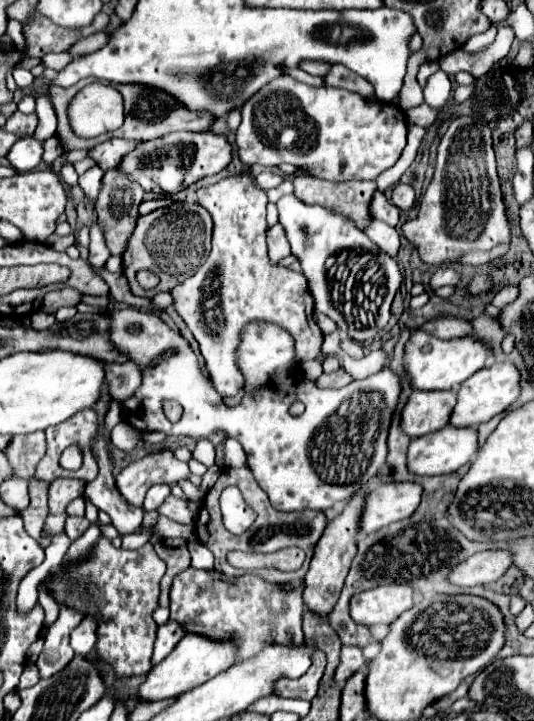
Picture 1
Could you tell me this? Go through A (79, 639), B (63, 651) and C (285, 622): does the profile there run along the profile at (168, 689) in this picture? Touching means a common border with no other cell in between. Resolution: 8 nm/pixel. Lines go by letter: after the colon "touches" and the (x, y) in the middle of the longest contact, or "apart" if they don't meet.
A: apart
B: apart
C: touches (216, 641)

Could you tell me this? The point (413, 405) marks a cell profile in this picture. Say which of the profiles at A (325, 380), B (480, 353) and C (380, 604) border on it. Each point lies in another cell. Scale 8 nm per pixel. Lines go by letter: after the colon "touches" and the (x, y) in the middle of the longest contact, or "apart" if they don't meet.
A: apart
B: touches (434, 390)
C: apart

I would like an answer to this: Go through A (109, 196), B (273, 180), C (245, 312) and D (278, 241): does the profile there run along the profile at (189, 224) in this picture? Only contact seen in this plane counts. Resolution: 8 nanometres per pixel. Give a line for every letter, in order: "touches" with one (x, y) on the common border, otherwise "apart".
A: touches (131, 235)
B: apart
C: touches (210, 245)
D: apart

